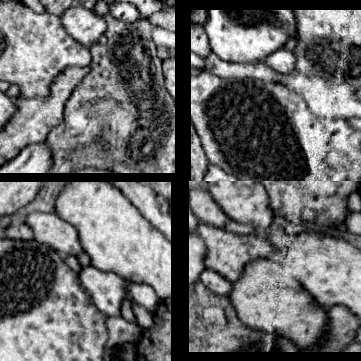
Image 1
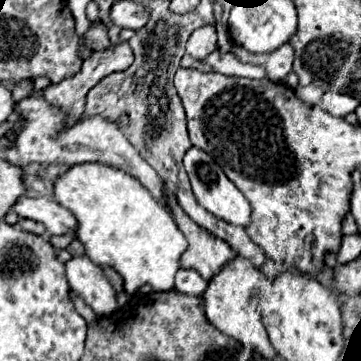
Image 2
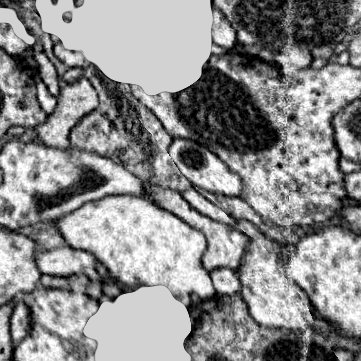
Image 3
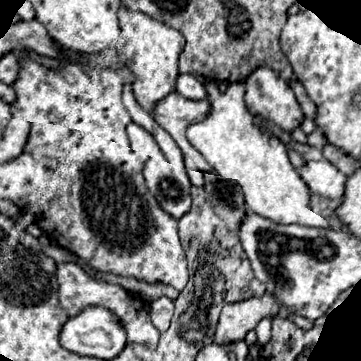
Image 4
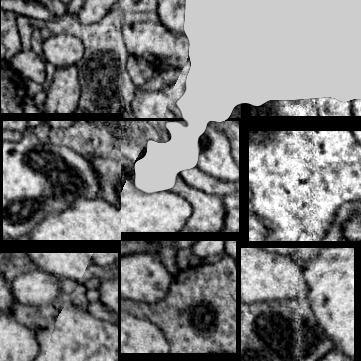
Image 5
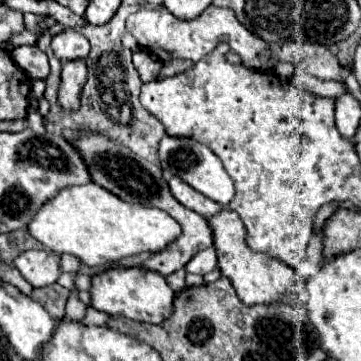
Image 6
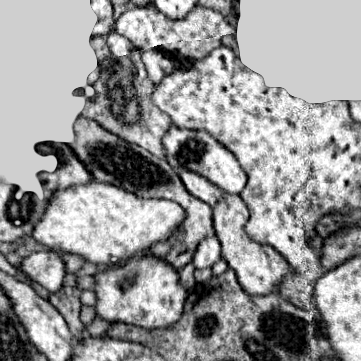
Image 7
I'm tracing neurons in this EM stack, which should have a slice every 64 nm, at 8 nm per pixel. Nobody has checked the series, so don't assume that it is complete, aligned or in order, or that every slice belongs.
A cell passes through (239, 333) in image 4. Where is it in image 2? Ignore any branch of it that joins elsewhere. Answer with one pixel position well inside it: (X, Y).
(71, 94)

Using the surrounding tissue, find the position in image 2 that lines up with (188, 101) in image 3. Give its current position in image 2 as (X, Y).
(220, 117)

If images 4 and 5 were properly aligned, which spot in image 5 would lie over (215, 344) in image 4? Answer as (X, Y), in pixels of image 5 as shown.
(71, 66)

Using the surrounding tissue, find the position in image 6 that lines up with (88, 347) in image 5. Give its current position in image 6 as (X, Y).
(84, 348)

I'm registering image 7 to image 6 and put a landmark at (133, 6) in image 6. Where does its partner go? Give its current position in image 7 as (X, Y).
(123, 6)

